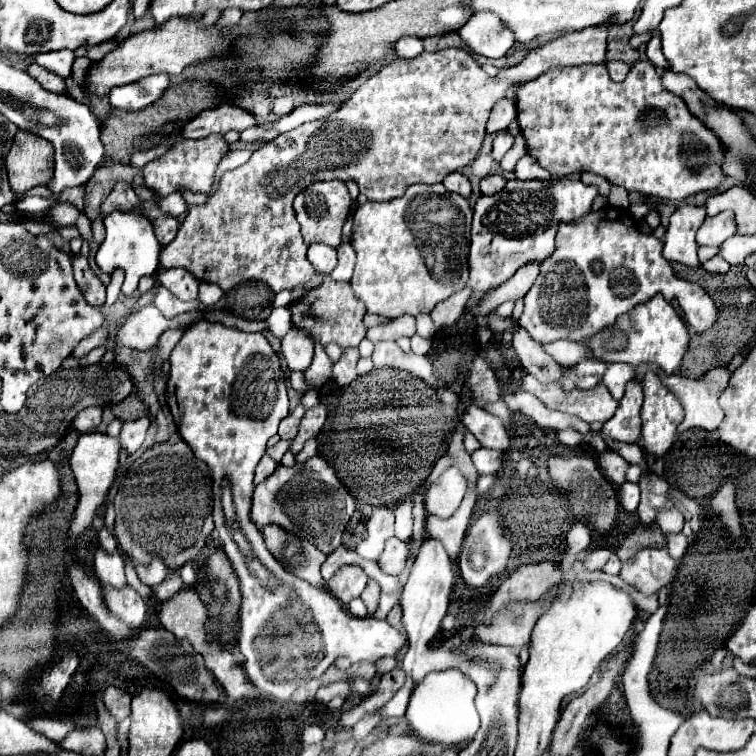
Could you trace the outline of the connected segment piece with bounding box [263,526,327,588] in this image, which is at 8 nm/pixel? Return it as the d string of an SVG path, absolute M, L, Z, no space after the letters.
M273 526L273 530L263 530L267 534L267 548L273 550L273 556L281 562L285 570L295 574L297 578L309 582L311 586L325 588L325 580L321 576L321 564L325 562L325 554L319 552L311 542L303 538L295 538L295 534L287 534Z

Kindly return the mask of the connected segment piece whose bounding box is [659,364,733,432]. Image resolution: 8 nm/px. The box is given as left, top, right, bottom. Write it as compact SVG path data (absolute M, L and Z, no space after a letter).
M719 364L715 368L711 368L707 374L703 374L701 378L693 380L693 378L687 378L687 376L681 376L681 374L671 374L671 376L665 376L661 370L659 370L665 386L681 400L683 408L685 408L685 420L681 422L683 428L703 428L703 430L709 430L709 432L715 432L723 420L723 410L717 402L719 394L727 388L727 382L733 374L731 370L731 364Z

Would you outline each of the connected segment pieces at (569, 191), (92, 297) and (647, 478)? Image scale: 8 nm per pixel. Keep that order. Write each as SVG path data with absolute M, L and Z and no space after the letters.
M509 180L505 190L495 196L481 196L475 204L471 252L469 252L469 282L473 288L469 308L477 306L479 296L509 280L521 266L529 262L543 262L555 250L555 232L559 222L581 218L591 210L597 196L597 186L585 186L581 180Z
M77 254L73 258L73 270L75 270L77 286L81 288L85 300L91 306L103 306L105 304L105 286L95 276L95 272L91 270L91 266L89 266L89 262L87 262L87 258L83 254Z
M643 472L639 478L641 486L641 502L637 508L639 520L645 526L653 526L657 514L663 508L671 508L673 502L669 500L669 484L665 478L653 474L653 472Z

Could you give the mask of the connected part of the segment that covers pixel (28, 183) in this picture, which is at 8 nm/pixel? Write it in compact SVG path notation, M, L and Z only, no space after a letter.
M19 130L7 154L7 172L11 188L17 194L25 194L39 184L49 184L53 174L50 143L33 132Z

